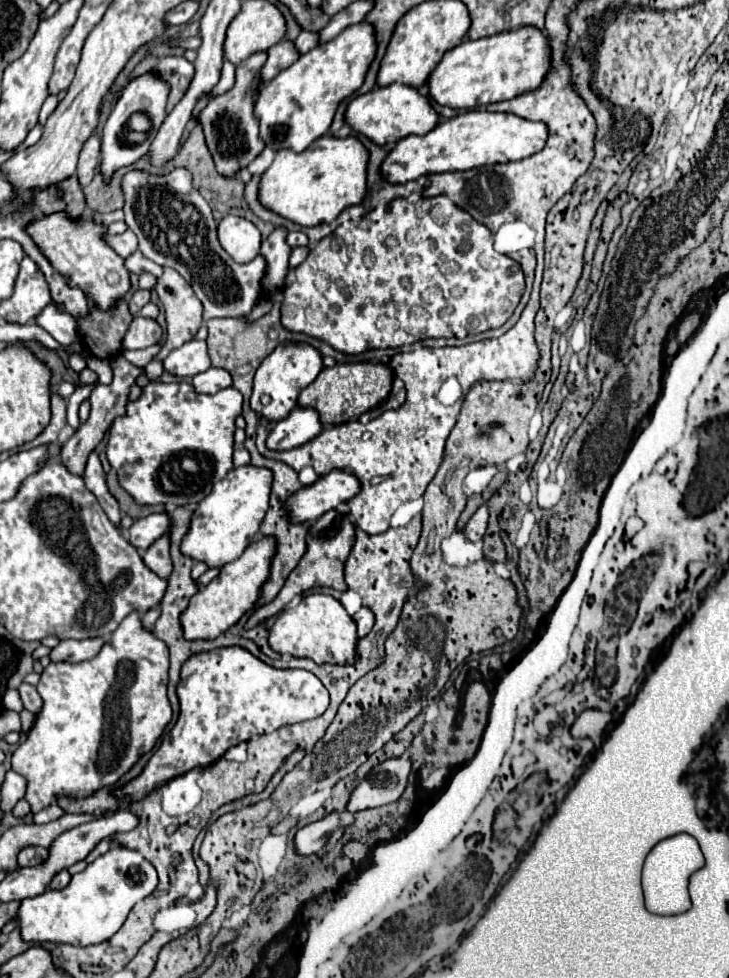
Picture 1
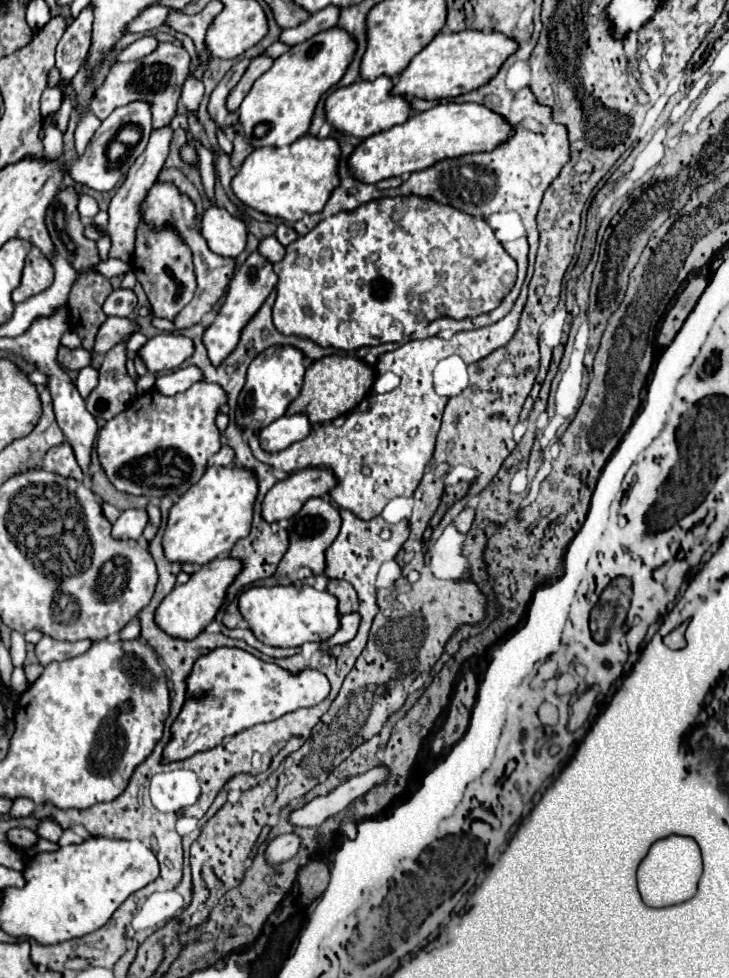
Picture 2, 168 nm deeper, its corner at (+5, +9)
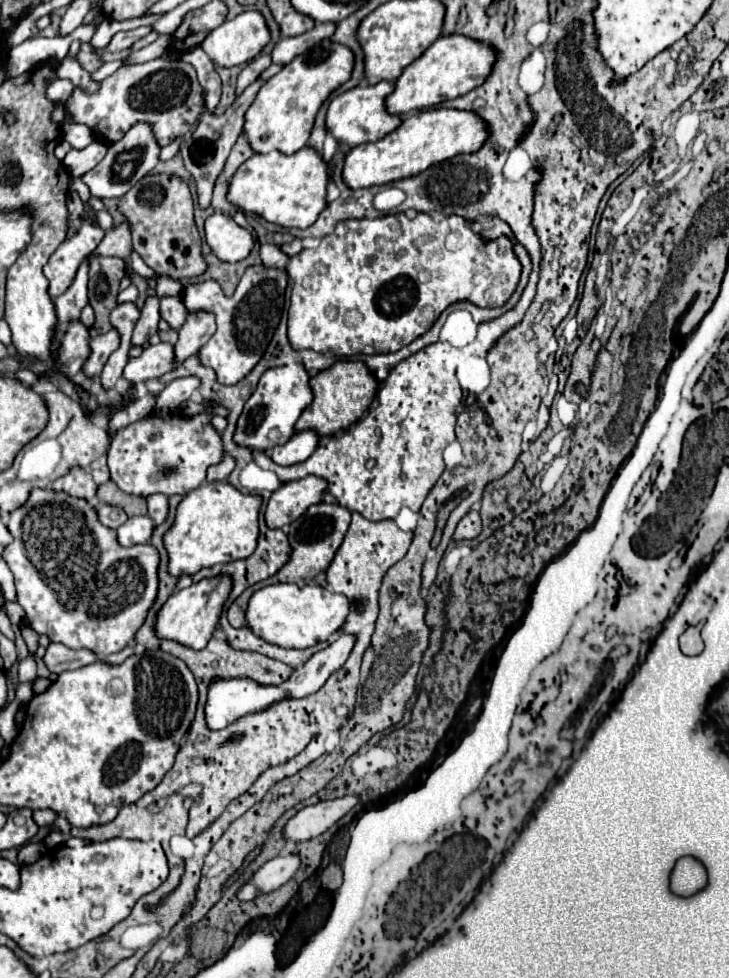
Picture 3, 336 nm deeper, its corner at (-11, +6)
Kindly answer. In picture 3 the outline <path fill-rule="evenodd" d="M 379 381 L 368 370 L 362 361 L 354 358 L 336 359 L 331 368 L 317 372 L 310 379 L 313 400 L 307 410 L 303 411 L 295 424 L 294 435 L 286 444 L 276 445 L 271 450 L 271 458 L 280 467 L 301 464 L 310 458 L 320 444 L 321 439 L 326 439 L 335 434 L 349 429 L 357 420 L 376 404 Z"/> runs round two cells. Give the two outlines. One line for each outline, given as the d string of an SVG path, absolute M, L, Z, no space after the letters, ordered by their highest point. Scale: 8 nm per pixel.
M354 358L336 359L331 368L317 372L310 379L313 400L296 421L295 432L313 430L320 439L326 439L349 429L376 404L379 381L362 361Z
M313 430L295 432L286 444L276 445L271 450L271 458L280 467L301 464L310 458L321 439Z

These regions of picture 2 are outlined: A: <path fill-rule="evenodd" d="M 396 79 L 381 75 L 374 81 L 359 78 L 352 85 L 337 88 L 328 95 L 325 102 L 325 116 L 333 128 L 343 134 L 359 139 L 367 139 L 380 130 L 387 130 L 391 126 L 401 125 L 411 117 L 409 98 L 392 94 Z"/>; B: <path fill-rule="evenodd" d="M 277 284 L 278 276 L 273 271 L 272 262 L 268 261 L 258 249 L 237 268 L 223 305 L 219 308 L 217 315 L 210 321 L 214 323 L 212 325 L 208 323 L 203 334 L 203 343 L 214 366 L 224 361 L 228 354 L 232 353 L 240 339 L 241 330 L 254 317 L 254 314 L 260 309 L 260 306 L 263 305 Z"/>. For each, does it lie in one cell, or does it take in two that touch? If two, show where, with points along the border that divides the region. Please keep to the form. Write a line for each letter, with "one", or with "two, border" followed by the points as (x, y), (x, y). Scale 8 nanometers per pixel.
A: one
B: one

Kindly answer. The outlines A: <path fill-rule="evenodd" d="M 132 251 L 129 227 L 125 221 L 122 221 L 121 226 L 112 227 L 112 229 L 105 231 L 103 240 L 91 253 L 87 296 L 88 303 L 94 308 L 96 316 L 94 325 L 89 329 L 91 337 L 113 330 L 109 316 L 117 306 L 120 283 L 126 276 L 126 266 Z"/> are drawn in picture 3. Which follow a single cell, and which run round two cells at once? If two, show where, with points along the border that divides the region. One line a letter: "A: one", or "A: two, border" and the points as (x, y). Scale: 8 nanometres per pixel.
A: two, border (91, 255), (115, 256), (126, 262)

